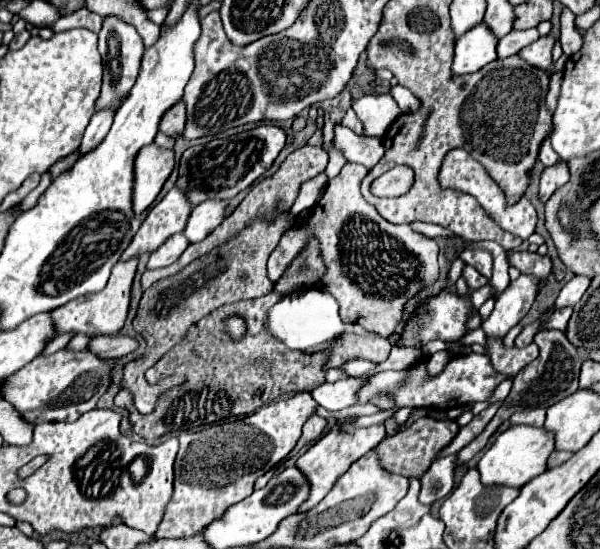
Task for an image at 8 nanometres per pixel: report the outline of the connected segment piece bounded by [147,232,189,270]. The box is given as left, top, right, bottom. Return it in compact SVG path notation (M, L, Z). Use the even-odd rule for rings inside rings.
M179 232L175 234L173 238L169 238L165 244L161 244L149 258L147 262L147 270L155 270L155 268L163 268L163 266L169 266L173 264L181 254L183 250L189 246L187 238Z

